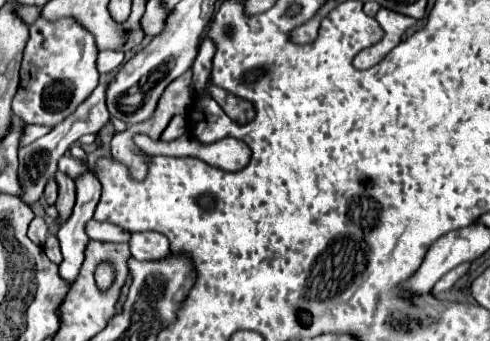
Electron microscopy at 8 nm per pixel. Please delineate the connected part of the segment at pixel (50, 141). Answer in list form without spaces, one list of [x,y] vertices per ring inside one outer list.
[[[94,91],[92,97],[88,97],[88,101],[84,101],[84,105],[80,105],[80,109],[76,109],[76,113],[72,117],[68,117],[68,121],[62,121],[60,125],[56,125],[48,135],[40,137],[38,141],[30,143],[30,145],[24,145],[20,147],[20,167],[18,167],[18,181],[20,181],[20,189],[22,189],[22,195],[20,199],[26,203],[26,205],[32,205],[36,203],[42,193],[44,193],[44,185],[50,177],[54,177],[56,173],[56,167],[58,167],[58,161],[60,157],[70,149],[72,143],[76,143],[82,135],[86,133],[98,133],[100,127],[104,123],[108,123],[110,119],[110,113],[106,109],[106,91]]]

